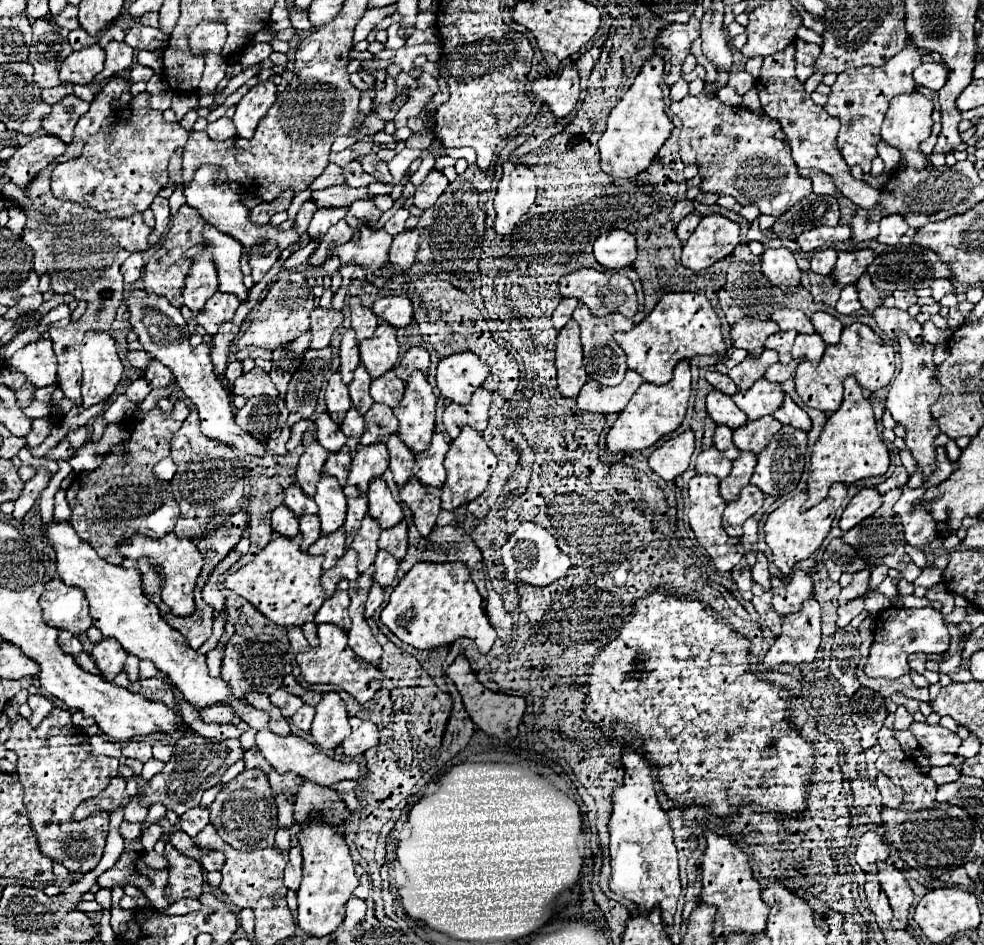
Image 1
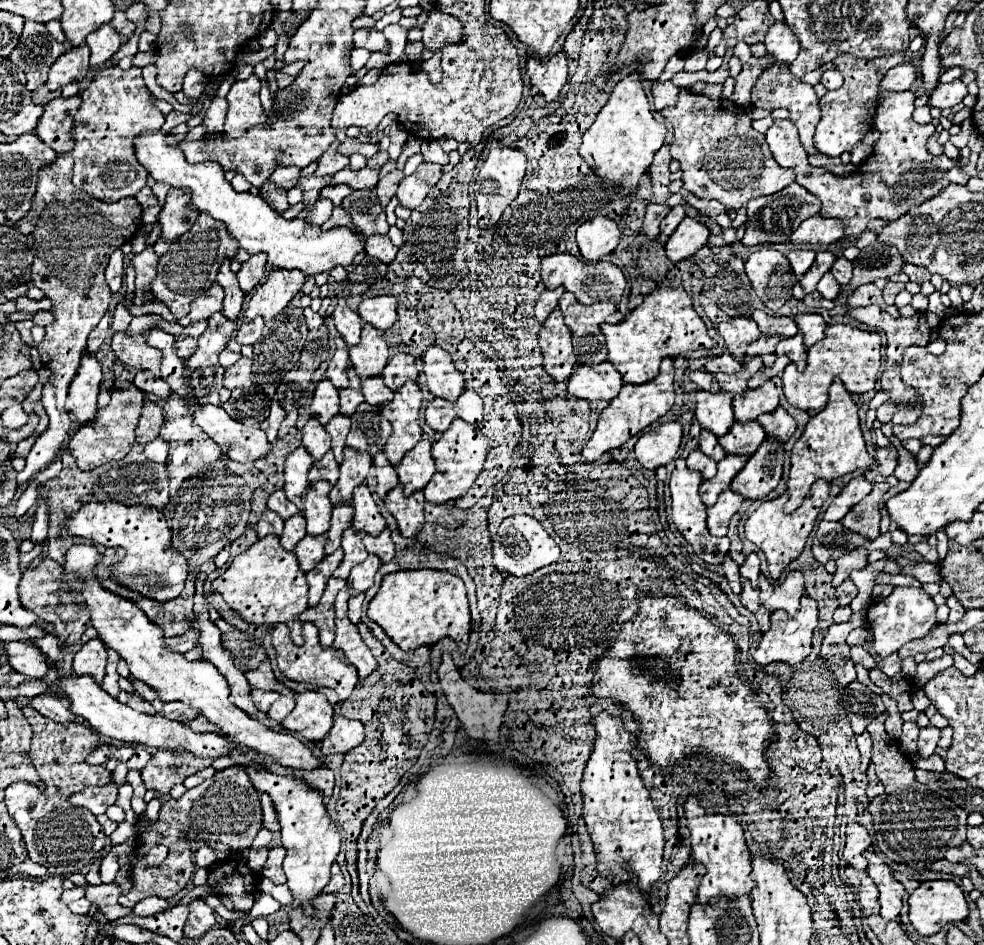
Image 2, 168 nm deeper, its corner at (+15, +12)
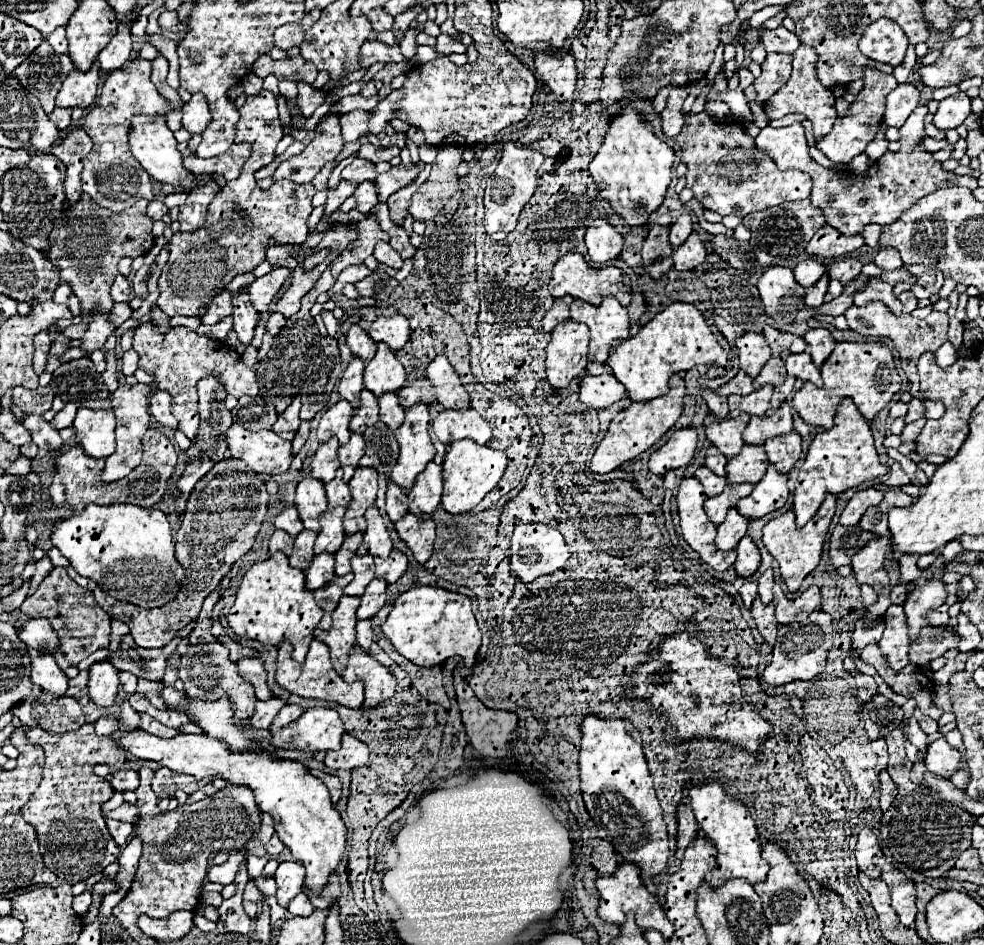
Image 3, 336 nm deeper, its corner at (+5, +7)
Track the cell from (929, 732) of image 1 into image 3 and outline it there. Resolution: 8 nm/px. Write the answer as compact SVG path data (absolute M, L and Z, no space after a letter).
M943 737L927 747L925 765L927 765L929 773L933 773L933 775L951 779L961 769L961 761L963 761L961 753L957 749L949 747L949 743Z

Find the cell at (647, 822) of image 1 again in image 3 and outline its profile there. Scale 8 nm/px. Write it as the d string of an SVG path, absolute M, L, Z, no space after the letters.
M587 715L581 723L581 733L581 793L599 837L609 841L625 861L635 861L643 877L659 875L667 867L669 839L663 811L641 749L639 731L625 719L601 719Z

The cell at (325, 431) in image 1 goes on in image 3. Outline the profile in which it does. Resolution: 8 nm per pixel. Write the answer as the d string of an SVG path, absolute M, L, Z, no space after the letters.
M333 437L319 447L319 451L315 453L313 463L311 463L311 477L319 479L323 483L329 483L335 477L335 471L339 469L337 449L339 449L339 443Z

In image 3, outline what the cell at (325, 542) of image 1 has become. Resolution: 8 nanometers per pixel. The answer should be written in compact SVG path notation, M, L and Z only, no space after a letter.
M331 553L315 555L315 559L313 559L313 563L311 563L309 571L307 571L305 589L309 589L309 591L317 591L317 589L329 585L331 579L335 579L333 557L331 557Z

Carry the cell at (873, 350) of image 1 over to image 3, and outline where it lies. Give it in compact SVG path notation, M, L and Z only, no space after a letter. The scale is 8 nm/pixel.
M837 343L835 351L829 355L829 359L821 367L823 387L815 387L811 383L805 383L793 397L793 407L799 413L799 417L813 425L831 429L833 415L841 399L851 397L859 413L873 421L873 417L897 395L903 391L901 377L895 369L891 351L881 343Z

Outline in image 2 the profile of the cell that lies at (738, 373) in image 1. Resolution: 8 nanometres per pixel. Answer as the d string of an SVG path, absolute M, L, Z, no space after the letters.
M753 356L753 358L749 358L749 362L743 364L743 368L741 368L739 372L735 372L735 374L723 374L723 372L721 372L721 374L715 374L715 378L717 378L721 390L741 394L741 392L747 390L747 380L749 380L761 366L763 366L761 356Z

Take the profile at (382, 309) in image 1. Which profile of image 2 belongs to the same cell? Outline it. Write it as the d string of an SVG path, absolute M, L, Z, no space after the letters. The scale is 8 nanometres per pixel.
M373 296L359 304L359 316L379 330L391 328L397 320L397 300L393 296Z

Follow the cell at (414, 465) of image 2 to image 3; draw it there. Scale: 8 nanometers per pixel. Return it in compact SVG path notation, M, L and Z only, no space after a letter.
M431 461L427 469L417 477L413 489L407 491L409 497L409 513L415 517L429 517L435 513L435 509L441 503L441 489L443 489L443 479L441 479L441 465Z

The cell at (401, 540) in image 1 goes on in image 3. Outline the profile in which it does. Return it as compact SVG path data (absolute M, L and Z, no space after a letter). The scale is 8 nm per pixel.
M391 551L391 555L387 559L375 557L375 577L387 581L387 583L395 583L407 569L407 557L401 551Z

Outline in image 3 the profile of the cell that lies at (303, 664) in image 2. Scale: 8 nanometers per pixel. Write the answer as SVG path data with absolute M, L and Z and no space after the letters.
M313 639L311 647L309 647L309 655L305 659L305 663L297 663L291 659L291 643L283 641L283 645L279 645L279 655L277 655L277 671L275 671L275 681L289 693L299 695L299 697L307 697L307 699L321 699L321 701L331 701L331 703L339 703L343 707L349 709L359 709L363 705L363 683L355 681L355 683L345 683L341 675L335 673L331 659L329 659L329 649L327 645L323 645L321 641Z

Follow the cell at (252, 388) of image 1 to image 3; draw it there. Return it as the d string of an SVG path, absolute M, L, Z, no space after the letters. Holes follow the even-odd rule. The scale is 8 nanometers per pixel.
M151 323L137 327L133 337L133 349L139 353L139 367L143 371L155 377L159 390L164 390L171 395L171 413L179 421L179 429L193 439L200 424L200 417L197 412L197 375L215 375L221 381L228 394L234 397L251 395L255 397L259 393L255 371L245 367L241 361L241 355L233 349L227 348L222 341L213 340L205 335L197 335L195 331L187 327L171 327L167 335L161 335L155 331ZM155 371L155 373L153 373Z

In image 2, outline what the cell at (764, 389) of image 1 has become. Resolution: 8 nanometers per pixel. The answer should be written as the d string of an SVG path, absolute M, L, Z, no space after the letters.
M771 380L763 382L755 390L747 390L743 394L733 396L733 410L737 422L755 420L763 412L773 412L779 406L779 392Z

